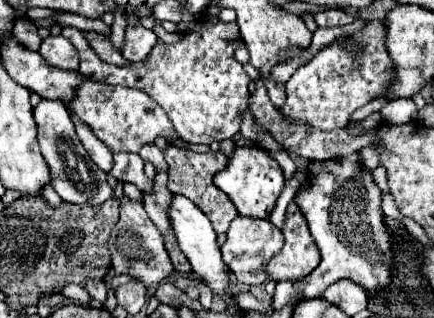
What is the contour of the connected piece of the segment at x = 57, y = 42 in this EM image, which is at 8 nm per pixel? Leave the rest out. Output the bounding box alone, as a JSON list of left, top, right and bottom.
[39,34,79,70]

